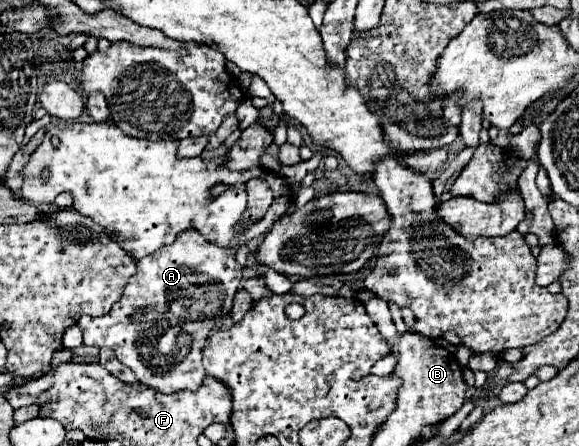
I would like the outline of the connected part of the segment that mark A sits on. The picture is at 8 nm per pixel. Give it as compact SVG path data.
M176 239L172 245L166 245L138 261L136 275L130 277L124 287L122 297L114 303L112 311L104 317L80 317L78 325L84 333L84 345L110 347L114 349L120 363L130 367L136 379L144 385L150 385L162 393L172 393L180 389L198 389L206 375L202 367L202 349L210 331L228 317L232 309L234 295L240 289L242 267L236 261L236 249L222 249L210 245L208 241L184 243Z

